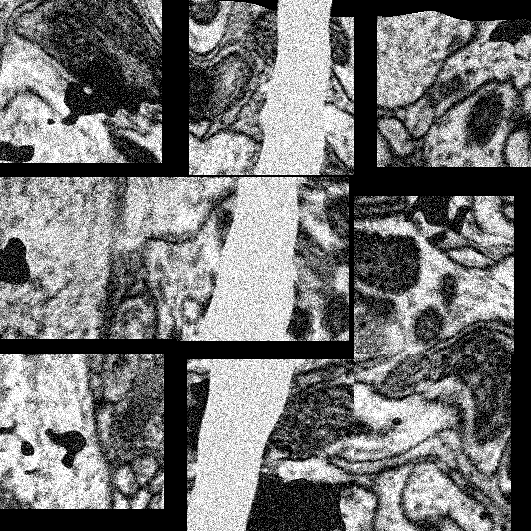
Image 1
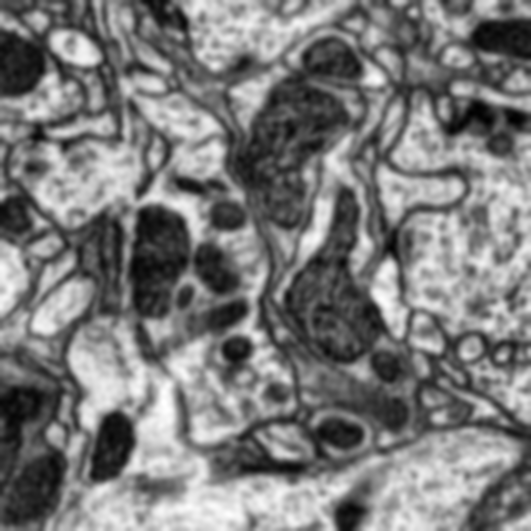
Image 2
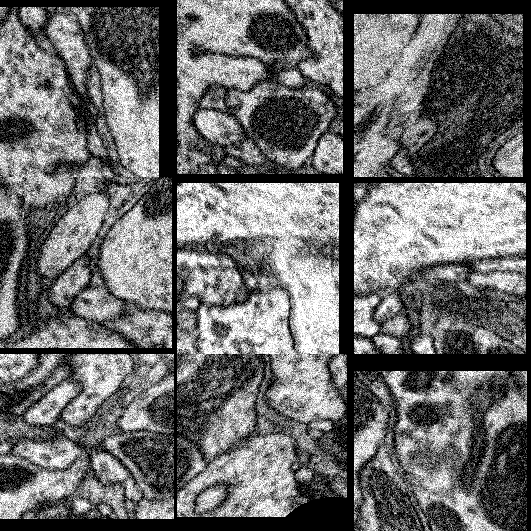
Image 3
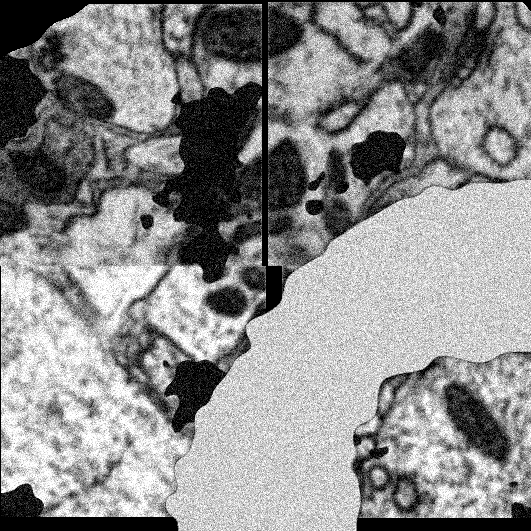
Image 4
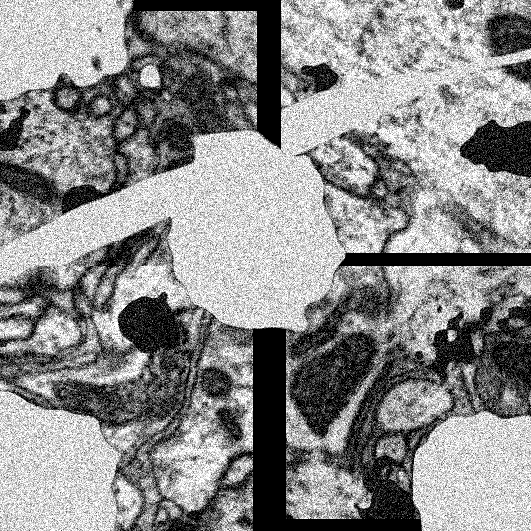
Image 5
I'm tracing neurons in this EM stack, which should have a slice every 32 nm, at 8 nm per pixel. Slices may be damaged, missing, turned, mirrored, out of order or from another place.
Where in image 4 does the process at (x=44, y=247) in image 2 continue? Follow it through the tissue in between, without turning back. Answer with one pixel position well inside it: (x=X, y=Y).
(x=191, y=94)

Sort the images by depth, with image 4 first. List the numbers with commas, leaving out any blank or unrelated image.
4, 5, 3, 1, 2

